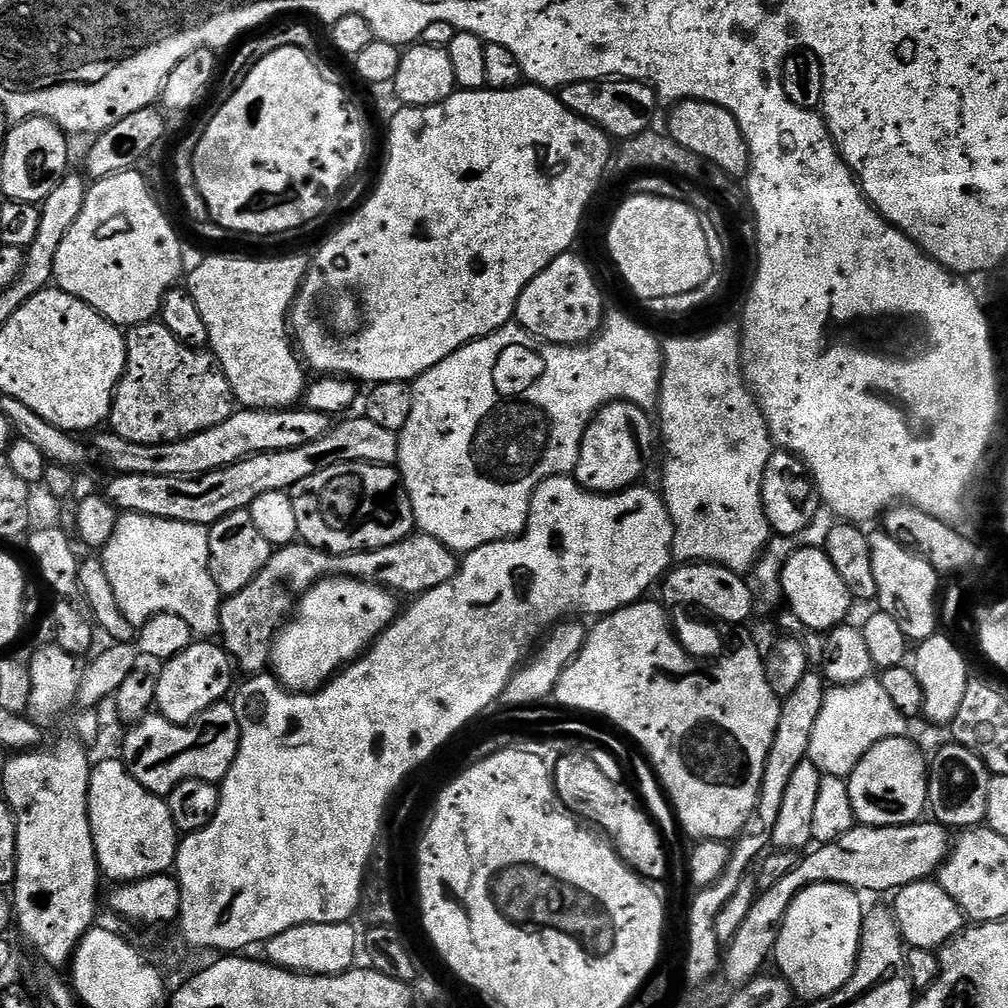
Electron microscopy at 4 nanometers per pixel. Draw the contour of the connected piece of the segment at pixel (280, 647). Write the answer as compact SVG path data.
M330 576L312 585L306 595L301 596L294 615L276 633L272 641L271 671L283 687L294 692L315 690L328 683L341 668L364 655L365 648L396 619L397 597L378 584L366 580L354 580L351 576Z

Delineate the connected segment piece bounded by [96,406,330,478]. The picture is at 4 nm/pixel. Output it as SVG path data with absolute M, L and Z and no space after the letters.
M305 406L291 408L248 408L236 410L226 422L218 422L218 426L210 426L210 430L202 430L198 434L188 436L185 440L166 442L165 444L134 444L115 434L100 436L96 440L96 452L109 464L116 474L158 474L158 478L174 478L175 476L204 476L219 468L230 466L234 462L246 459L247 456L257 456L278 450L292 450L294 446L302 446L306 442L317 440L330 427L330 420L323 412L312 412Z

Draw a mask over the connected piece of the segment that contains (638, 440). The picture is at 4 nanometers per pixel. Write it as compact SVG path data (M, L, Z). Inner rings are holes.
M616 400L613 404L605 404L588 424L584 432L584 437L580 443L580 457L574 469L574 479L587 491L599 492L601 494L611 494L613 492L623 492L624 489L633 487L636 480L645 475L644 452L652 448L654 444L654 424L648 421L648 416L643 407L639 404L629 404L626 400Z

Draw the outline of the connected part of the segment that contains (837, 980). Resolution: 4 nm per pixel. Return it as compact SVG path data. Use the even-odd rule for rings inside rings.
M815 884L809 888L803 888L803 890L794 898L794 902L788 908L788 913L784 915L784 922L780 925L780 930L776 937L774 964L776 960L777 966L780 967L780 969L778 969L779 975L787 980L793 993L795 993L799 999L801 996L805 1002L825 1000L826 997L833 996L835 992L842 990L842 986L846 986L846 982L854 974L856 960L860 956L860 935L862 934L862 926L864 925L864 917L866 915L866 908L863 908L863 906L860 905L859 899L861 900L861 897L857 895L853 889L842 886L841 884Z

